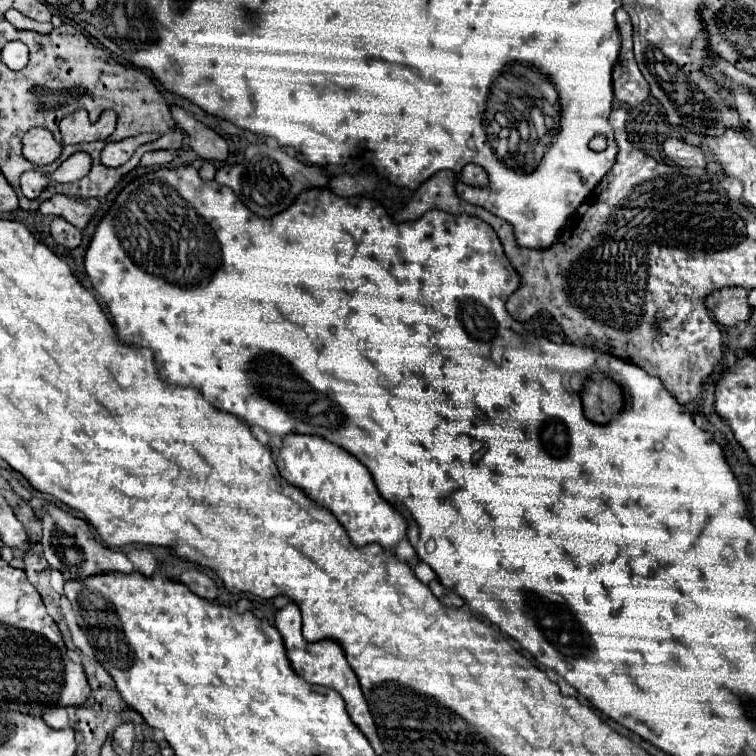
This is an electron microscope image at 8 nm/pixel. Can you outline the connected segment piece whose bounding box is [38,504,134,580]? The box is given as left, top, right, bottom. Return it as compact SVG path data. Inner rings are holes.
M50 504L50 512L38 510L38 518L44 528L44 536L42 536L44 558L48 560L48 564L54 570L62 572L64 580L78 580L78 578L98 576L98 574L106 574L106 572L122 572L122 574L134 572L132 562L122 552L114 552L114 550L104 548L92 536L90 526L82 518L78 518L78 516L62 510L54 504Z

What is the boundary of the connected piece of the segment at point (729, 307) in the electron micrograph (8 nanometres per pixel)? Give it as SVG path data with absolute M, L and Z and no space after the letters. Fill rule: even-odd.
M722 288L706 298L706 308L722 326L734 326L740 320L750 320L752 306L748 304L746 288Z

